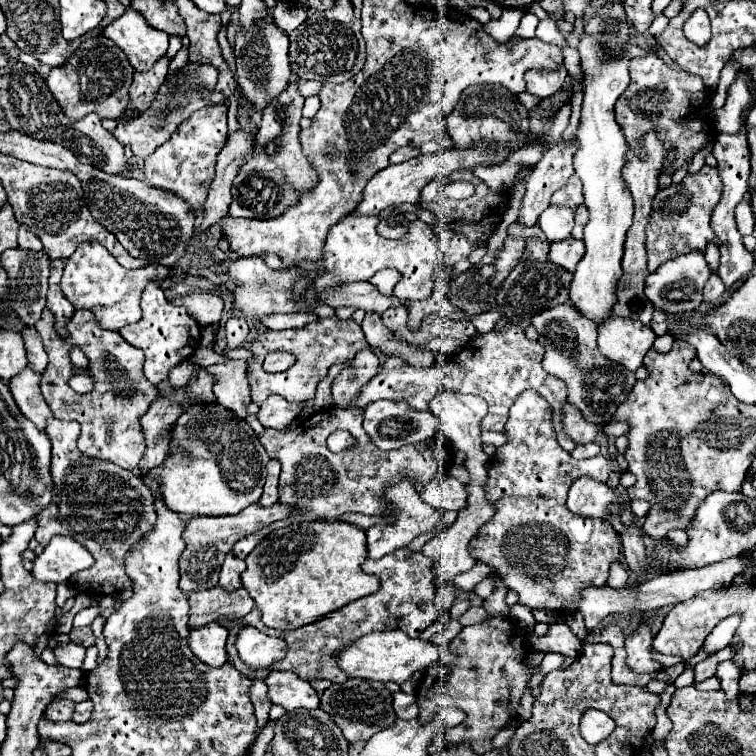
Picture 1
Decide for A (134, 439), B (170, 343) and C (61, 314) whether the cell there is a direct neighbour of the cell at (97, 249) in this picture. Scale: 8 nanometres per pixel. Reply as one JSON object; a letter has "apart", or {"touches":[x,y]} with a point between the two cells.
{"A":{"touches":[96,319]},"B":{"touches":[140,305]},"C":{"touches":[61,288]}}

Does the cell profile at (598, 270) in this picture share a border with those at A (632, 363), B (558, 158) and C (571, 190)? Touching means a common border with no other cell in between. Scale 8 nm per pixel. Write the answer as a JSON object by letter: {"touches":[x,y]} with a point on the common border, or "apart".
{"A":{"touches":[605,320]},"B":{"touches":[573,158]},"C":{"touches":[582,186]}}

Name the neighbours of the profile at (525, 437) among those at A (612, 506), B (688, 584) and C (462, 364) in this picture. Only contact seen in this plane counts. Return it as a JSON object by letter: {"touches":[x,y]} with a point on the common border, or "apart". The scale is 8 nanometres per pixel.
{"A":{"touches":[567,496]},"B":{"touches":[585,588]},"C":{"touches":[552,415]}}

